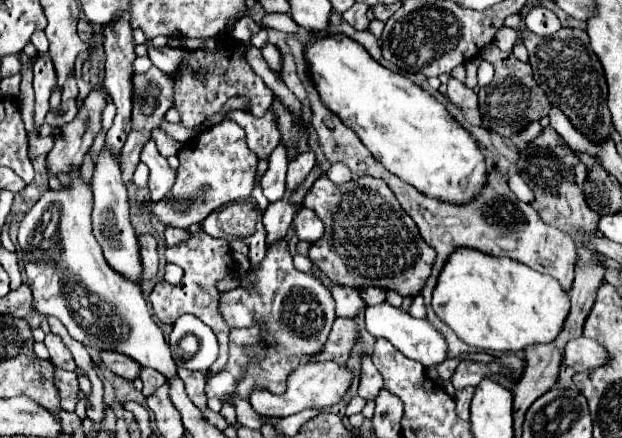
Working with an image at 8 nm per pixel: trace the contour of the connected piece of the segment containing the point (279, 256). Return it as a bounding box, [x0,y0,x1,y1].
[222,239,336,399]

